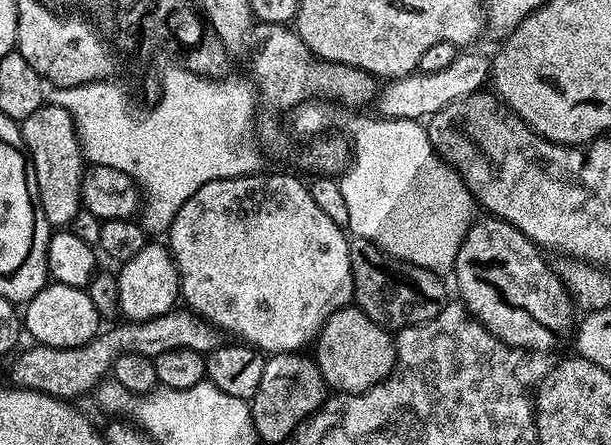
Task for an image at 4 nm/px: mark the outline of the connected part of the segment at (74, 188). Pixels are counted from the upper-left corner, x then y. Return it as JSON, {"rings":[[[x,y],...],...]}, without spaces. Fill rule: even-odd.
{"rings":[[[42,105],[23,119],[21,130],[31,154],[33,170],[37,173],[41,209],[45,209],[45,217],[52,228],[66,228],[83,202],[81,185],[85,174],[85,151],[82,146],[79,148],[81,132],[76,121],[63,107]]]}

